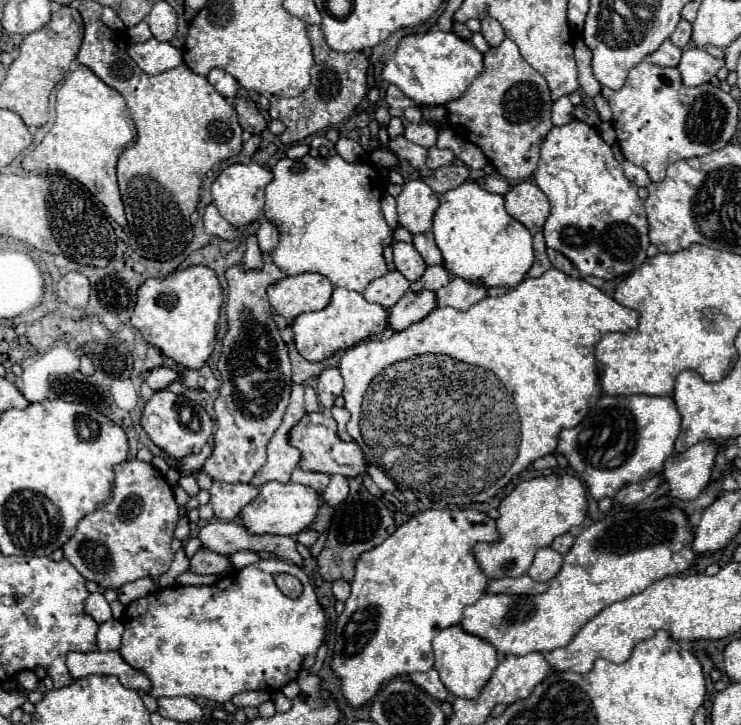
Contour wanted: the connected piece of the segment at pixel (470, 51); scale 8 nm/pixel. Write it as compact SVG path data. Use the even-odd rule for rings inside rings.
M430 30L424 34L410 34L404 36L398 42L398 50L392 56L392 60L388 60L382 68L382 80L386 84L394 84L398 86L404 96L408 96L414 104L418 106L440 106L440 104L448 104L456 98L460 98L466 88L472 84L472 80L484 70L484 56L482 52L478 52L474 48L474 44L470 40L464 40L460 36L456 36L452 30L450 32L442 32L442 30Z

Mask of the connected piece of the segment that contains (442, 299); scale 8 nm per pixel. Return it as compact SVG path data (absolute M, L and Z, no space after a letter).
M454 278L450 280L446 286L442 286L440 290L436 290L436 300L438 300L438 308L444 308L444 306L452 306L456 310L468 310L472 304L484 300L488 294L486 294L486 288L482 286L476 286L476 284L470 284L462 278Z

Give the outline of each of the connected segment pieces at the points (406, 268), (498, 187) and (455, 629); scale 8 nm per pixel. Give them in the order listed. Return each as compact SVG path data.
M392 242L392 250L394 250L394 266L396 266L396 270L408 282L418 280L422 276L422 272L426 270L426 264L424 264L422 256L418 256L416 248L412 244L406 244L406 242Z
M484 176L484 178L480 178L480 180L476 180L484 190L488 190L488 192L494 192L494 194L500 194L500 196L504 196L508 190L510 190L510 184L506 182L506 180L502 180L502 178L498 178L498 176Z
M450 626L442 632L438 632L432 646L434 646L434 658L436 658L434 668L438 670L440 680L446 686L446 690L458 698L476 700L480 696L480 690L484 688L484 684L490 680L494 668L498 666L496 648L478 636L466 634L460 626Z

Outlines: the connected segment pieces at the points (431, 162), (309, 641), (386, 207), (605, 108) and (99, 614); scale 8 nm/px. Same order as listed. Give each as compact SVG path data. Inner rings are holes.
M430 148L428 150L428 160L426 160L426 164L428 164L428 168L430 170L436 170L436 168L442 168L442 166L448 166L448 164L452 164L456 160L456 156L450 152L450 150L440 150L440 148Z
M262 558L256 564L234 572L234 576L218 580L214 586L172 586L150 592L126 606L122 624L126 632L122 636L120 654L130 666L144 670L150 676L150 696L202 696L220 704L232 700L238 692L274 692L296 680L302 660L308 654L316 654L326 632L324 610L318 604L308 576L300 566L280 558ZM280 572L292 574L302 582L304 592L300 598L292 600L280 592L274 582L274 576Z
M384 194L384 198L382 198L380 204L382 204L382 212L384 212L384 218L386 218L388 226L392 230L396 230L398 228L398 220L396 220L396 200L394 200L394 196Z
M598 94L598 96L594 98L594 104L596 104L596 110L598 110L598 114L600 114L600 120L608 122L608 120L610 120L610 116L612 116L612 110L610 110L608 102L604 100L604 96L602 96L602 94Z
M100 592L88 596L88 600L86 600L86 614L90 614L98 624L104 624L104 622L112 620L110 604L104 600L104 596Z

